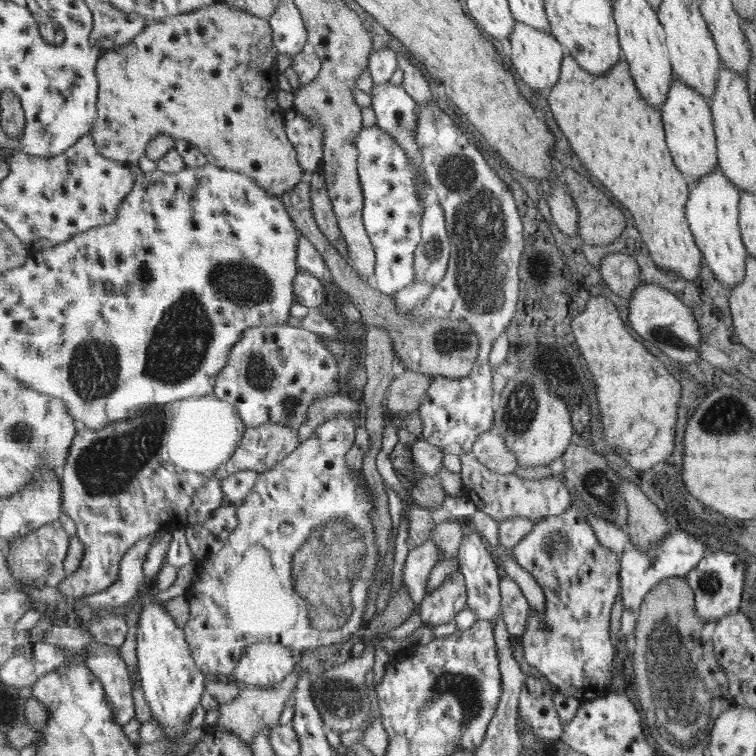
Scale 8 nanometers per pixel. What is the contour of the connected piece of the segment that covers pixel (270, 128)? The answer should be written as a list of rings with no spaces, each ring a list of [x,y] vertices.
[[[221,1],[189,13],[173,15],[171,18],[149,23],[134,40],[131,40],[128,44],[107,49],[107,51],[101,52],[99,57],[96,66],[100,84],[98,118],[92,128],[92,134],[99,152],[107,155],[109,160],[117,160],[125,165],[131,164],[131,162],[139,162],[139,158],[146,156],[147,146],[149,146],[151,140],[155,139],[155,136],[159,134],[167,134],[167,136],[171,136],[176,141],[187,140],[193,143],[208,158],[208,162],[223,169],[241,172],[243,175],[253,178],[267,192],[281,197],[285,192],[297,187],[305,178],[305,174],[299,162],[298,152],[288,138],[287,119],[284,116],[286,110],[279,106],[280,70],[275,65],[275,50],[274,28],[271,27],[270,19],[263,19],[251,14],[249,11],[243,11],[239,7]]]

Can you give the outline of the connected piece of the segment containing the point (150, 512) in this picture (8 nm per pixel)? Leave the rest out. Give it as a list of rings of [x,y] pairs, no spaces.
[[[214,394],[153,407],[148,414],[99,430],[80,426],[67,464],[60,473],[62,510],[76,523],[77,535],[85,543],[85,556],[81,568],[67,576],[65,584],[61,584],[63,594],[79,599],[105,592],[119,580],[124,556],[139,541],[162,530],[185,529],[194,496],[235,455],[245,432],[246,425],[238,409]]]

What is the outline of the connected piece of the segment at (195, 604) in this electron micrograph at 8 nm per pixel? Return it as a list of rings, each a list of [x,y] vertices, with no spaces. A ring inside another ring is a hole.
[[[337,416],[328,422],[325,422],[317,432],[312,434],[312,438],[302,444],[286,457],[282,461],[282,463],[277,464],[272,469],[267,472],[258,473],[257,484],[251,494],[240,504],[237,504],[238,509],[238,518],[239,518],[239,527],[236,529],[231,536],[229,536],[229,542],[219,551],[217,554],[212,554],[206,561],[203,562],[203,567],[201,567],[201,578],[199,581],[195,583],[195,585],[189,588],[189,592],[185,594],[186,598],[189,600],[191,604],[191,614],[189,622],[184,627],[184,631],[186,632],[186,641],[190,644],[191,652],[193,653],[195,663],[198,665],[198,668],[201,669],[204,673],[207,674],[210,679],[234,679],[234,671],[237,669],[238,663],[242,660],[243,652],[246,650],[247,646],[251,646],[251,644],[257,644],[257,642],[275,642],[275,644],[284,644],[287,648],[290,648],[295,655],[300,655],[303,652],[308,652],[313,648],[319,648],[320,646],[327,646],[331,644],[335,644],[336,642],[345,642],[349,640],[359,628],[362,627],[365,621],[363,622],[362,616],[365,610],[365,604],[367,604],[367,594],[369,594],[369,587],[371,586],[371,582],[374,578],[375,566],[377,566],[378,561],[378,553],[377,546],[375,545],[375,532],[373,532],[373,524],[371,524],[371,516],[369,516],[369,510],[373,508],[373,503],[371,502],[372,498],[370,495],[370,491],[368,488],[368,484],[364,478],[364,475],[361,473],[351,473],[350,466],[347,465],[346,455],[353,448],[353,444],[355,444],[355,428],[357,427],[356,421],[351,418],[346,418],[345,416]]]

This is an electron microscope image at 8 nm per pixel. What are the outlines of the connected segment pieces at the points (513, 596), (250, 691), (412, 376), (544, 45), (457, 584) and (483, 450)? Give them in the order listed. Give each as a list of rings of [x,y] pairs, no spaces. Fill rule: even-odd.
[[[509,575],[501,580],[502,612],[509,632],[523,643],[530,619],[530,604],[518,582]]]
[[[293,668],[293,672],[283,680],[282,684],[275,686],[275,688],[259,688],[243,686],[241,694],[237,700],[218,706],[220,709],[218,727],[223,732],[233,732],[237,736],[242,737],[247,744],[252,745],[255,736],[265,730],[279,725],[279,716],[285,708],[285,704],[293,701],[292,695],[295,692],[295,686],[299,682],[299,673]]]
[[[405,370],[390,385],[386,395],[386,409],[400,418],[418,410],[423,403],[432,378],[419,372]]]
[[[516,22],[513,35],[510,37],[511,60],[516,72],[522,80],[531,88],[539,92],[541,90],[552,89],[559,82],[562,75],[563,58],[567,52],[558,42],[555,36],[541,32],[539,28],[533,28],[529,24]]]
[[[462,569],[449,575],[447,582],[431,591],[423,599],[420,616],[424,624],[437,626],[457,618],[457,614],[468,607],[468,590]]]
[[[496,428],[485,432],[475,441],[475,456],[489,470],[497,474],[511,474],[520,467],[517,458],[509,451],[505,438]]]

